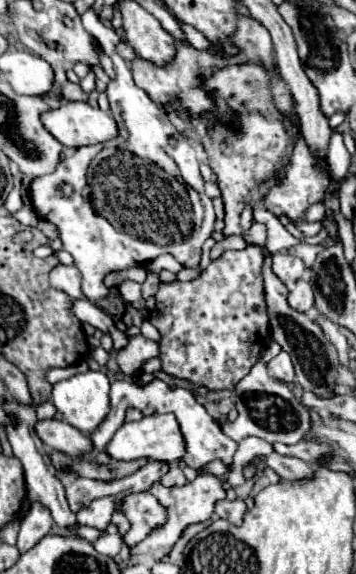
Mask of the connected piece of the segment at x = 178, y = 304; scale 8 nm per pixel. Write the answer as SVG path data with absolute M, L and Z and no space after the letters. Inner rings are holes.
M248 243L240 251L224 251L188 283L160 283L156 309L148 321L160 331L162 371L206 389L232 389L260 359L270 339L262 291L262 249Z

